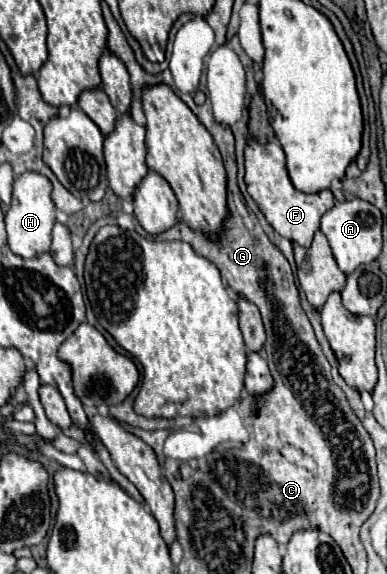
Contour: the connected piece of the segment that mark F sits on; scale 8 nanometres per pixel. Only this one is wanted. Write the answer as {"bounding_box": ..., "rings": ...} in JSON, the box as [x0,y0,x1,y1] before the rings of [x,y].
{"bounding_box":[245,140,335,248],"rings":[[[273,140],[265,146],[247,144],[247,148],[245,148],[245,168],[247,168],[245,184],[247,184],[249,196],[257,202],[257,206],[265,214],[267,222],[275,228],[275,232],[279,232],[283,238],[291,240],[293,244],[309,248],[315,232],[319,230],[321,216],[335,206],[335,196],[331,190],[321,190],[317,194],[305,194],[305,192],[295,190],[285,166],[287,166],[285,152],[279,142]]]}

